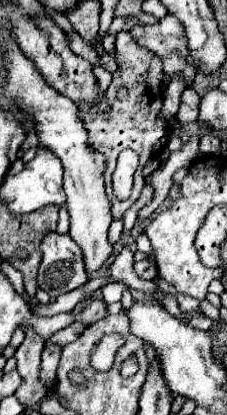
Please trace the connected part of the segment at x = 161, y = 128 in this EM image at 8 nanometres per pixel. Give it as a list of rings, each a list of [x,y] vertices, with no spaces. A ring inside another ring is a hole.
[[[137,17],[127,21],[125,29],[119,31],[119,47],[117,47],[117,59],[121,63],[119,71],[115,73],[115,79],[113,83],[109,85],[107,89],[107,99],[111,103],[111,111],[109,115],[97,115],[93,111],[89,113],[83,113],[81,111],[81,119],[85,121],[85,127],[89,131],[89,139],[91,139],[91,145],[93,149],[97,149],[99,153],[103,153],[107,157],[107,171],[105,171],[105,185],[107,185],[107,195],[111,199],[111,205],[113,205],[113,219],[119,219],[141,195],[141,189],[143,189],[143,183],[145,179],[141,177],[141,169],[143,165],[155,157],[157,149],[163,149],[167,145],[167,139],[169,139],[169,125],[159,121],[157,119],[157,113],[161,111],[161,59],[151,53],[147,47],[141,47],[135,43],[135,39],[131,37],[131,29],[135,25],[141,25],[137,23]],[[127,85],[127,97],[125,99],[117,99],[113,95],[117,95],[117,89]],[[123,149],[133,149],[137,151],[139,155],[139,167],[135,171],[135,183],[133,183],[133,191],[131,191],[131,197],[129,201],[119,201],[115,195],[113,195],[113,189],[111,189],[111,175],[115,171],[115,159],[117,155],[123,151]]]

